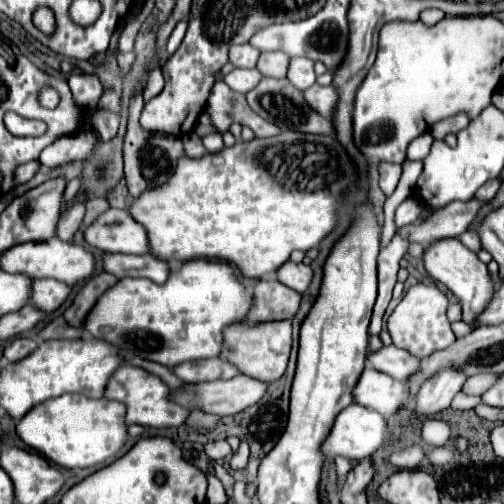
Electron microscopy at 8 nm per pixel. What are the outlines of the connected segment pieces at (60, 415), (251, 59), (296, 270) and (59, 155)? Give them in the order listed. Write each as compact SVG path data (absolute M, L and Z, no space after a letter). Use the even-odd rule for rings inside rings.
M62 395L32 407L16 425L18 437L52 463L66 469L86 469L102 463L126 443L124 405L110 399L88 399L84 395Z
M236 45L236 47L230 47L230 53L228 53L228 61L234 65L234 67L256 67L256 61L258 61L258 55L260 51L254 49L252 45Z
M288 261L276 271L276 277L286 287L290 287L290 289L294 289L298 293L304 293L308 289L310 281L312 281L312 269L308 265L304 265L304 263Z
M92 133L68 135L64 139L58 139L56 143L50 143L40 153L40 163L48 165L48 167L58 167L58 165L74 161L74 159L86 159L92 155L94 143L96 143L96 139Z

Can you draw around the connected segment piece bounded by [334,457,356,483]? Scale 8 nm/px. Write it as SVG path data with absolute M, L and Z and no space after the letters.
M338 457L336 461L336 475L338 475L338 483L346 477L346 473L356 465L356 461L352 461L352 459L342 459L342 457Z

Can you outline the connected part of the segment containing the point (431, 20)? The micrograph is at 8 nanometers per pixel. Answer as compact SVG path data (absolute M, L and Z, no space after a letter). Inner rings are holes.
M426 9L420 13L420 21L424 25L436 25L442 17L444 17L444 11L440 11L440 9Z

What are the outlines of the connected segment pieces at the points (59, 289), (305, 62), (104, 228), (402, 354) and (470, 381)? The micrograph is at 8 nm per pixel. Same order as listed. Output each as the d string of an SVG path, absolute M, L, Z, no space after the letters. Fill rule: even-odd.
M34 279L32 281L32 305L40 311L56 311L68 297L70 287L56 279Z
M292 57L290 65L288 65L288 75L290 83L294 87L298 87L300 91L308 89L314 85L316 75L314 75L314 61L308 57Z
M108 209L94 223L84 227L84 241L108 253L148 253L144 227L122 209Z
M388 345L388 347L382 347L378 351L368 351L366 355L366 363L376 369L376 371L382 371L386 375L390 375L392 379L408 379L412 373L418 371L418 365L420 365L420 359L418 357L412 357L408 351L404 349L398 349L394 345Z
M482 373L482 375L476 375L476 377L468 377L464 381L464 387L462 387L462 393L466 395L482 395L486 391L486 387L492 387L494 379L498 375L492 375L492 373Z

